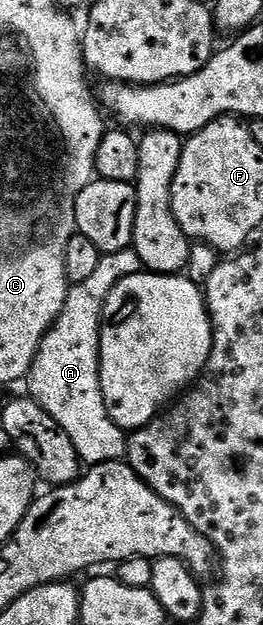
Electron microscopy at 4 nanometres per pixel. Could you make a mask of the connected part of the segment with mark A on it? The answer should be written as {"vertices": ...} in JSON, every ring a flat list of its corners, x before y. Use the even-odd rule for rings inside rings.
{"vertices":[[133,247,103,255,100,266,96,266,96,274,71,287,66,295,64,310,60,310,56,322,43,338,40,350,30,367,29,395,64,427,76,446,78,456,83,463,90,466,103,464,105,461,122,460,126,454,127,435,112,422,104,402,98,347,102,333,104,302,112,286,143,271,143,268]]}

